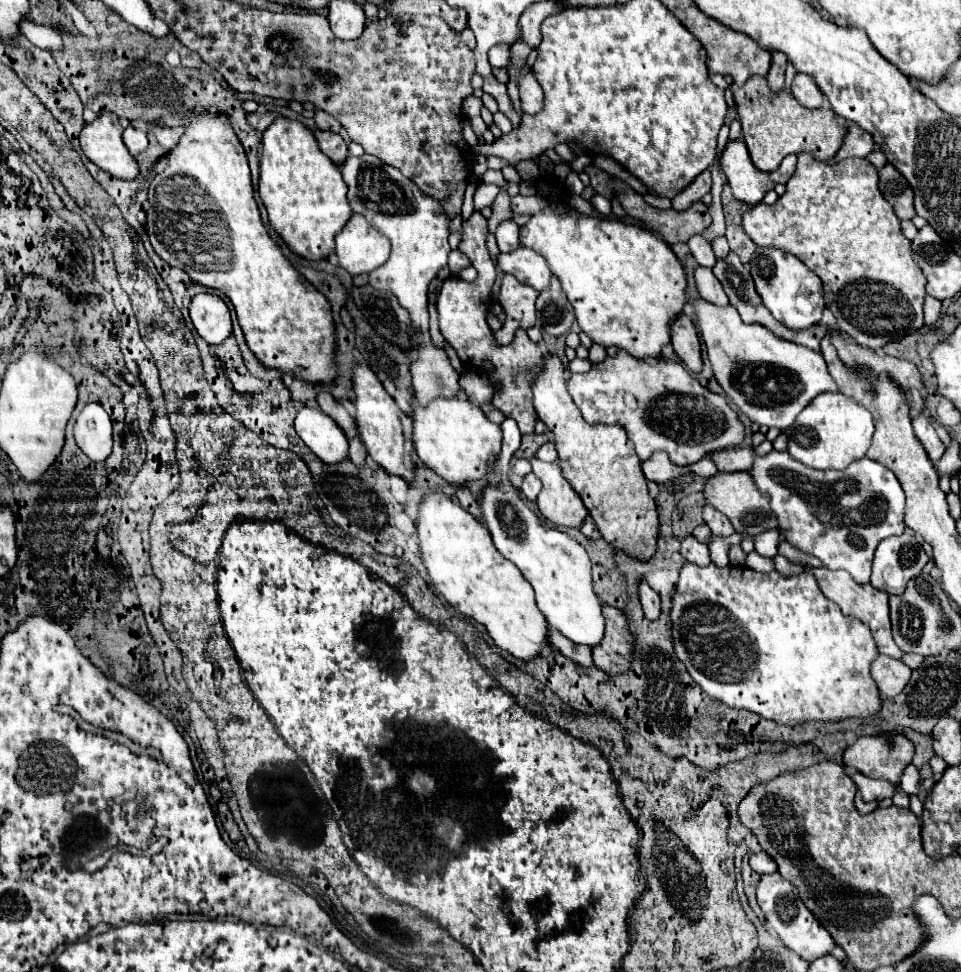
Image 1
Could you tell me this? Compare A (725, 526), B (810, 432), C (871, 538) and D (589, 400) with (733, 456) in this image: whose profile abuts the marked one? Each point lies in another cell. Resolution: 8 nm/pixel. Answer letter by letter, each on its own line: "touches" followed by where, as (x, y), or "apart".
A: apart
B: apart
C: touches (751, 463)
D: touches (722, 448)

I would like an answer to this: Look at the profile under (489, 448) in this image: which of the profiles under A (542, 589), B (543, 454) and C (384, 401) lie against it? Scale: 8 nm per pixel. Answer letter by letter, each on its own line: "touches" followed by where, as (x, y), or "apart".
A: touches (499, 451)
B: apart
C: touches (412, 433)

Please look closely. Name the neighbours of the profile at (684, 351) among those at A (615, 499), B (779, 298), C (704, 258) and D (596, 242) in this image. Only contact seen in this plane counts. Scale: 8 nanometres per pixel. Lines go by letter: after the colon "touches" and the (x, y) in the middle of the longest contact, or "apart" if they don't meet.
A: apart
B: apart
C: apart
D: touches (670, 326)

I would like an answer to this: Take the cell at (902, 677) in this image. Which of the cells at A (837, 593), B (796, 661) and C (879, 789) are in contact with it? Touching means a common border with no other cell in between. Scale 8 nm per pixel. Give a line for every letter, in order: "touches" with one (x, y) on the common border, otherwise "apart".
A: touches (890, 656)
B: touches (875, 680)
C: apart

